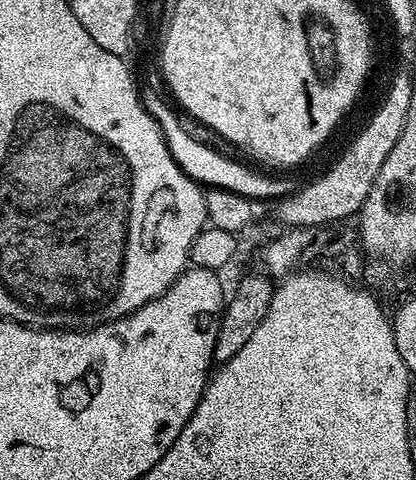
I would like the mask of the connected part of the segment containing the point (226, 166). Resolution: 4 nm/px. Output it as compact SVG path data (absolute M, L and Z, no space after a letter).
M150 91L141 96L142 104L146 111L156 121L156 125L162 130L164 141L172 153L174 160L180 165L180 169L185 175L189 175L195 183L205 185L207 188L223 187L229 191L235 191L241 195L246 195L249 199L259 201L277 200L279 197L287 194L288 186L282 179L265 179L262 175L257 175L254 171L249 171L242 163L237 163L234 159L229 159L226 155L221 155L214 147L209 147L206 143L201 143L198 139L190 136L190 131L174 116L175 108L165 103L156 92Z

